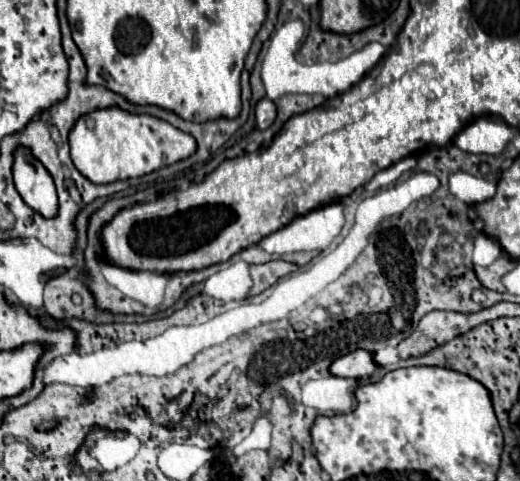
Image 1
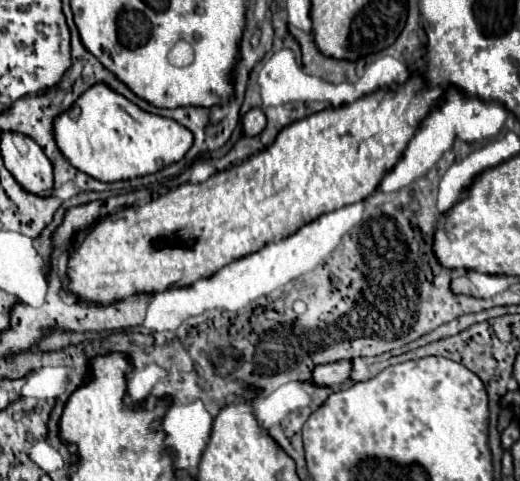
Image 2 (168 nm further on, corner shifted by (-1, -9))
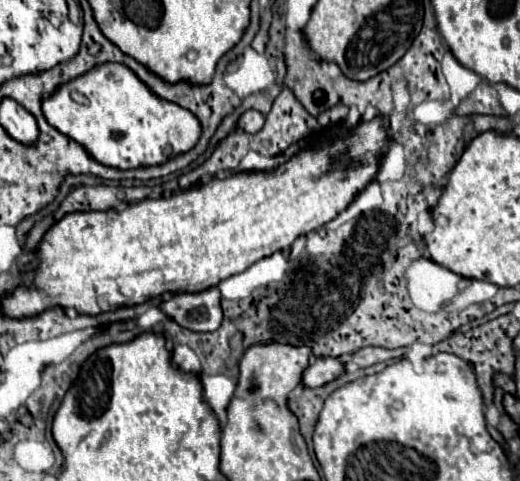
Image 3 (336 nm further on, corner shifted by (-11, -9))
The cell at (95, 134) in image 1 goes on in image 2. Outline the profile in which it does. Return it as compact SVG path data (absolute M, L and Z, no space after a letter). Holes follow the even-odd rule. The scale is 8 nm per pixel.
M95 82L69 110L57 114L53 120L53 136L63 156L77 170L101 182L131 180L153 174L179 162L193 144L193 134L185 130L185 126L171 118L141 110L125 96L111 90L105 82Z

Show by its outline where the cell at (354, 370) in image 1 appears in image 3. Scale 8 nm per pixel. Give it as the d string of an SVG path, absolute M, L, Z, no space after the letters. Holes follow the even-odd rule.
M317 358L303 372L303 384L309 388L319 388L319 386L339 378L343 372L345 372L345 366L339 358Z

